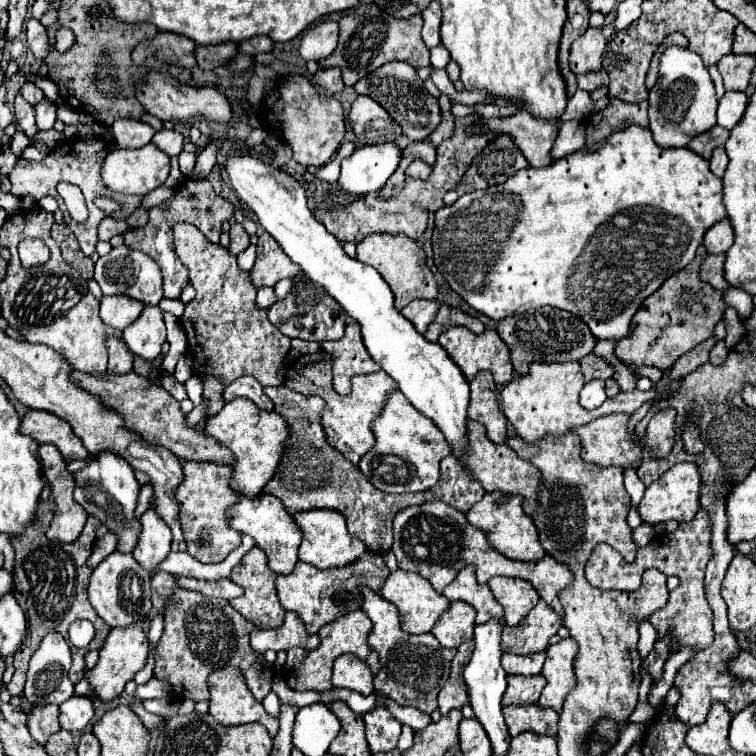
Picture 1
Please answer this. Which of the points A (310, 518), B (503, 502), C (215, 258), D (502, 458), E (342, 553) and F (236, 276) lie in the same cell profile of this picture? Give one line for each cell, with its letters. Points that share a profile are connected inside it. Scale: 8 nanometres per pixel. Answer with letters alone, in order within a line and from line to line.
A E
B
C F
D

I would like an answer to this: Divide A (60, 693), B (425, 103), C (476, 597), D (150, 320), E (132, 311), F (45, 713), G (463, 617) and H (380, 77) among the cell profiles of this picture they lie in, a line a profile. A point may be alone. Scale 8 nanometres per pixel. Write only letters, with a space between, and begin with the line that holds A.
A
B H
C
D
E
F
G

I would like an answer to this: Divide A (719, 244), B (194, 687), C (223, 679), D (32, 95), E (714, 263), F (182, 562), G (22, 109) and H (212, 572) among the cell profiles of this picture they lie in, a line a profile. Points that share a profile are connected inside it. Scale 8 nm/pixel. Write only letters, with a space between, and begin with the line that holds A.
A
B
C
D
E
F H
G

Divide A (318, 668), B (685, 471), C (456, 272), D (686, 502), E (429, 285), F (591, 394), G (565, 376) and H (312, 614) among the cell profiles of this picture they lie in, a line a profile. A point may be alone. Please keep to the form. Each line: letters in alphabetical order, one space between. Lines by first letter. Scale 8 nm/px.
A
B D
C
E
F
G
H

